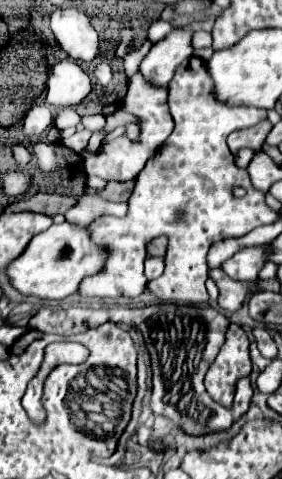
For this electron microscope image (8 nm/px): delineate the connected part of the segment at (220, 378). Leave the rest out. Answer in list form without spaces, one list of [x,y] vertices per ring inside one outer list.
[[[229,324],[225,334],[225,344],[213,366],[204,378],[204,385],[211,398],[219,404],[231,404],[235,382],[243,376],[251,374],[251,358],[249,358],[249,340],[239,324]]]

